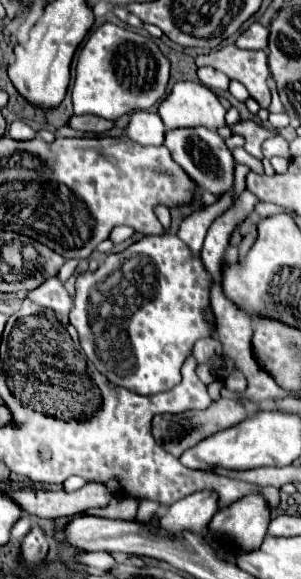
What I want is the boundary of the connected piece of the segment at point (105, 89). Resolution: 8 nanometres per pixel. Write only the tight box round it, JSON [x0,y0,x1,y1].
[71,23,169,121]

